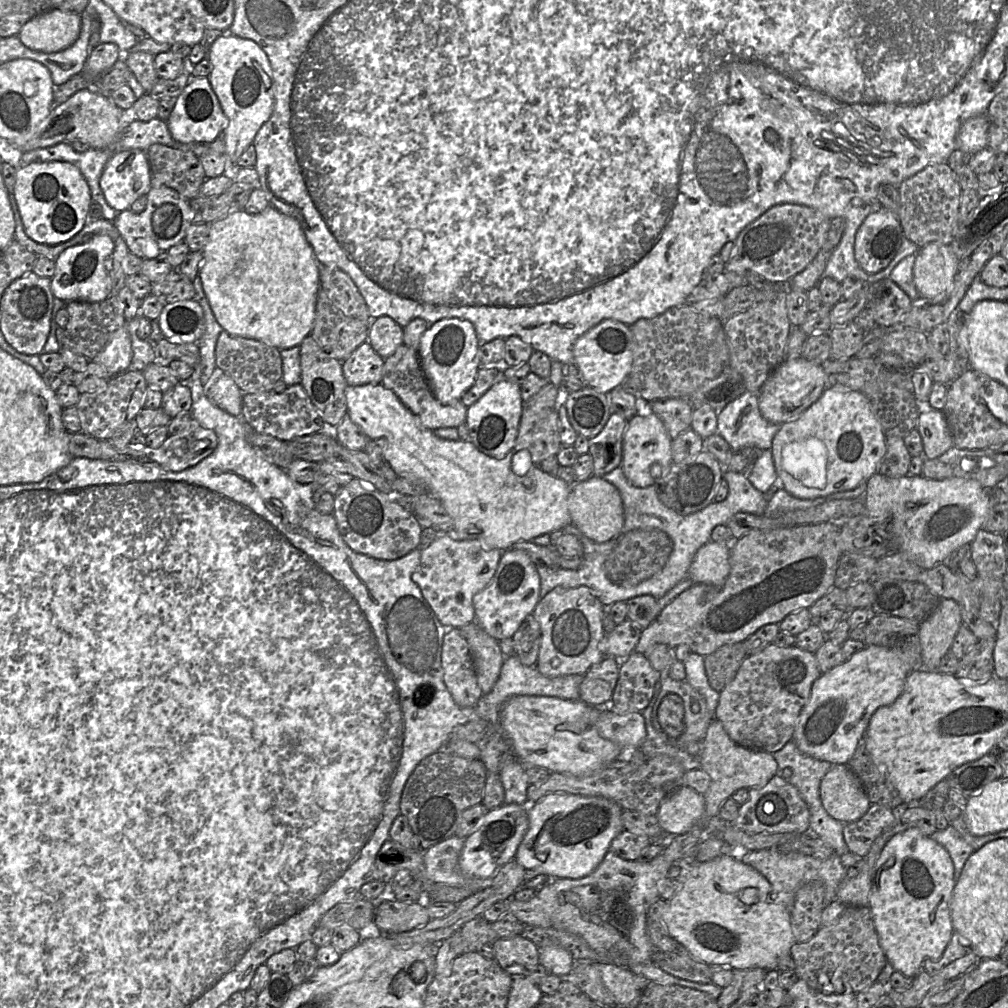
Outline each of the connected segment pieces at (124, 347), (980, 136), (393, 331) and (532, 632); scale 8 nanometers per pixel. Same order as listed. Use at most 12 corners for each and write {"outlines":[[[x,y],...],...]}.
{"outlines":[[[125,325],[91,361],[113,376],[129,370],[132,346]],[[986,114],[965,120],[956,149],[974,155],[988,147]],[[371,320],[367,342],[386,359],[403,344],[403,328]],[[528,615],[512,637],[513,656],[535,666],[539,623]]]}

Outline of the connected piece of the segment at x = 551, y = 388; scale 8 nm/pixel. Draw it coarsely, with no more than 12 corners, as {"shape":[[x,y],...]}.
{"shape":[[548,382],[523,403],[512,451],[537,465],[562,446],[558,387]]}

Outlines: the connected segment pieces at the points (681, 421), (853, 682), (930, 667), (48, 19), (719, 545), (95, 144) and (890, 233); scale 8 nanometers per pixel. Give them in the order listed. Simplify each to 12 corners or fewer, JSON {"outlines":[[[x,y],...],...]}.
{"outlines":[[[686,399],[650,403],[671,439],[691,427],[693,408]],[[870,645],[813,683],[793,740],[847,764],[909,664]],[[940,599],[919,624],[921,671],[938,672],[961,624]],[[53,9],[26,22],[18,37],[56,53],[79,37],[80,14]],[[709,541],[695,554],[688,577],[721,586],[730,573],[727,543]],[[82,89],[54,105],[20,150],[75,140],[107,148],[124,110]],[[880,207],[856,233],[855,258],[877,273],[903,238],[898,216]]]}

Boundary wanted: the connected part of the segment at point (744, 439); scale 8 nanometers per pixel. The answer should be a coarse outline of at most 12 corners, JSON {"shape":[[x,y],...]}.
{"shape":[[746,391],[717,412],[717,433],[739,452],[766,450],[781,424]]}

